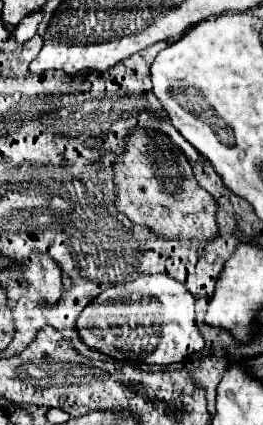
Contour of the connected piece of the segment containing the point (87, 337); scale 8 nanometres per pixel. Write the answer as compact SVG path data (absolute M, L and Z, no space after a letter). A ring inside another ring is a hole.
M145 275L129 284L115 284L103 290L85 310L81 312L81 326L77 324L75 330L85 346L107 354L109 358L125 356L125 360L135 364L147 366L171 366L179 364L187 354L199 352L205 348L205 338L195 322L195 296L177 280L166 275Z

